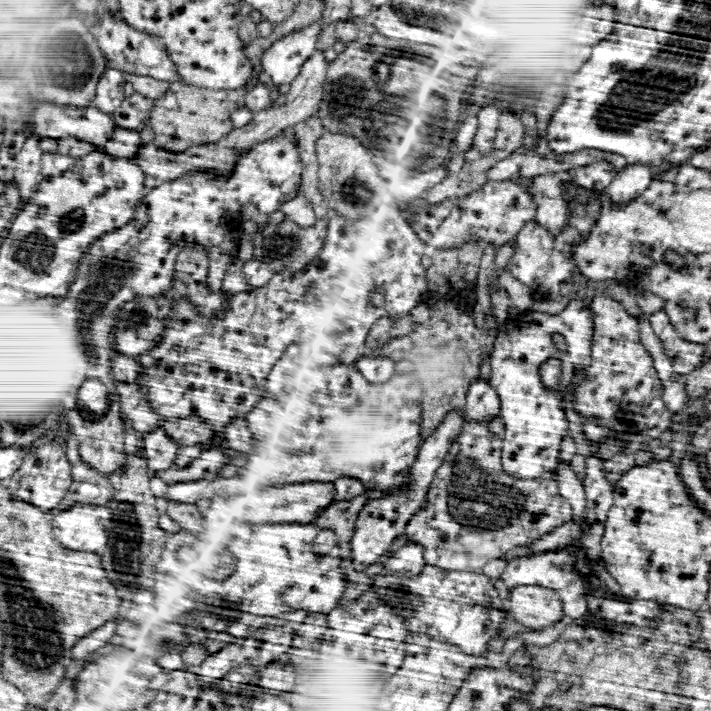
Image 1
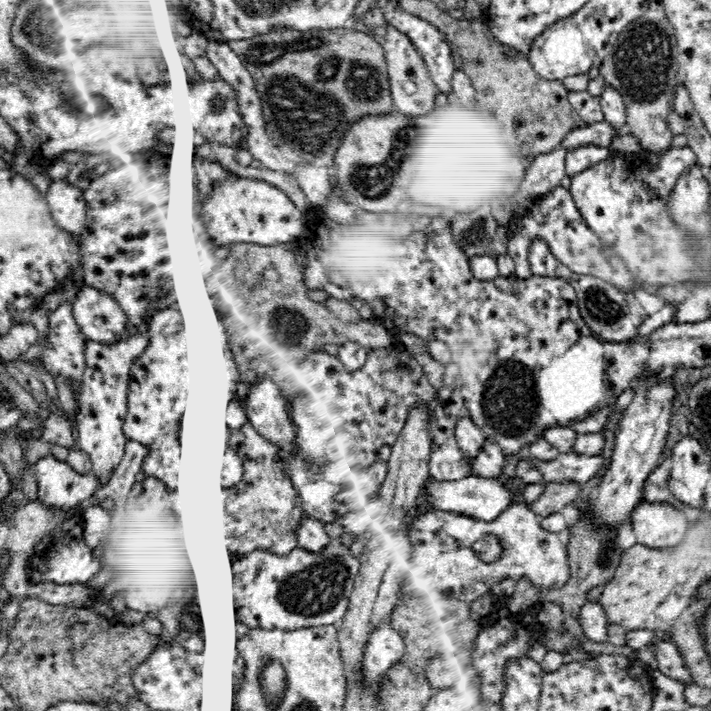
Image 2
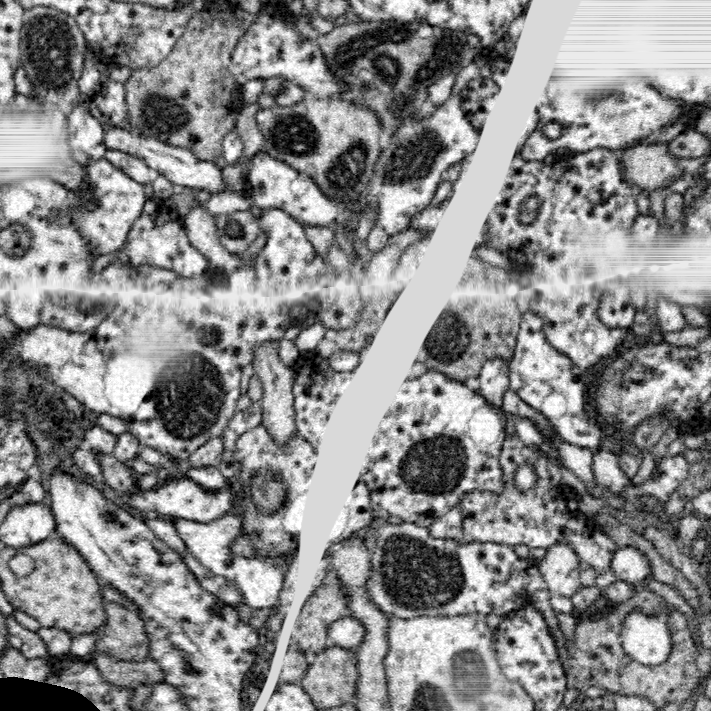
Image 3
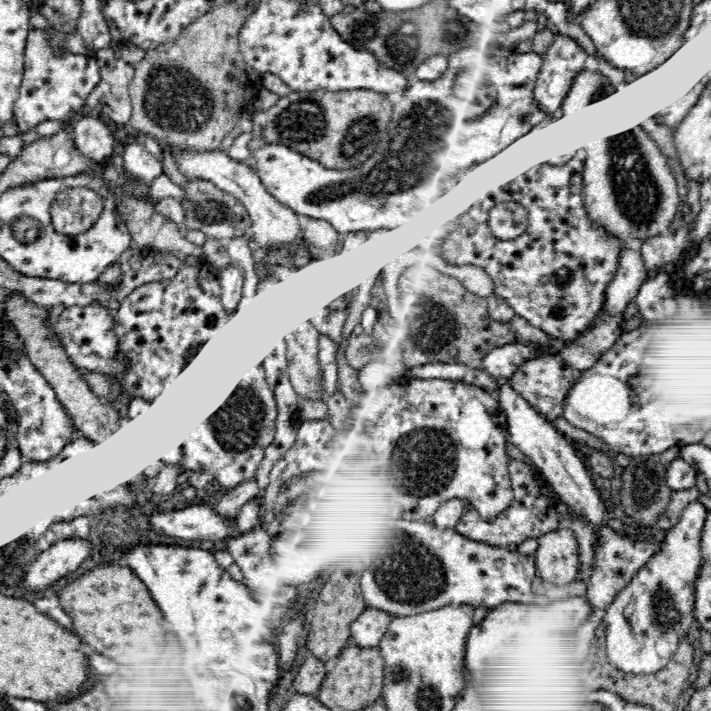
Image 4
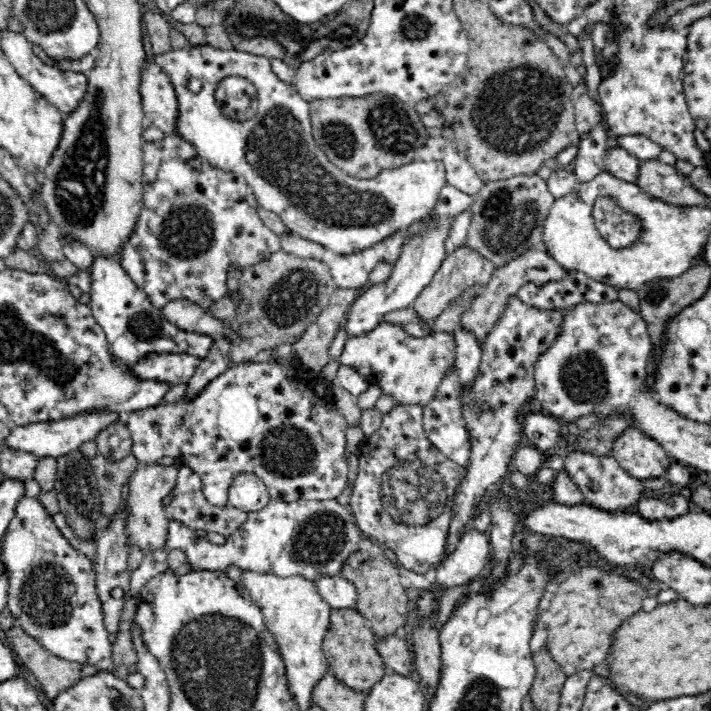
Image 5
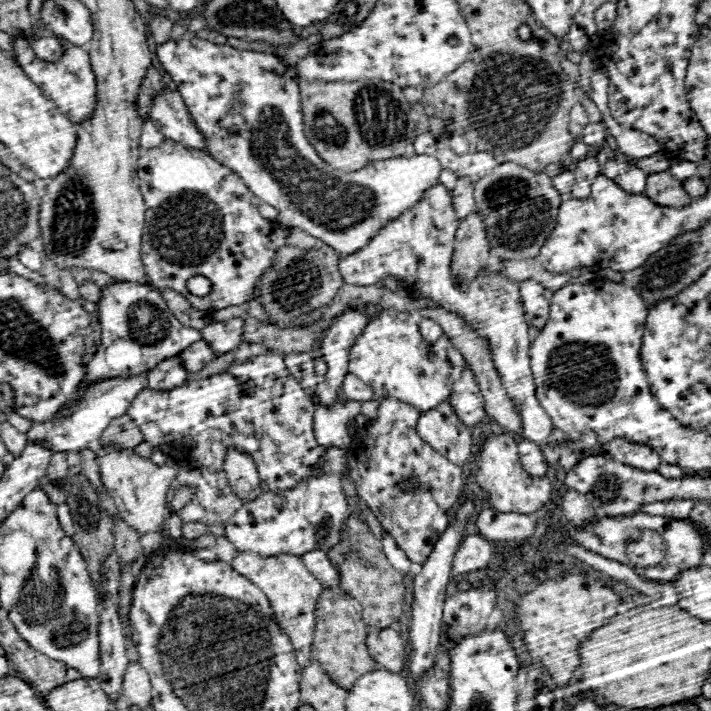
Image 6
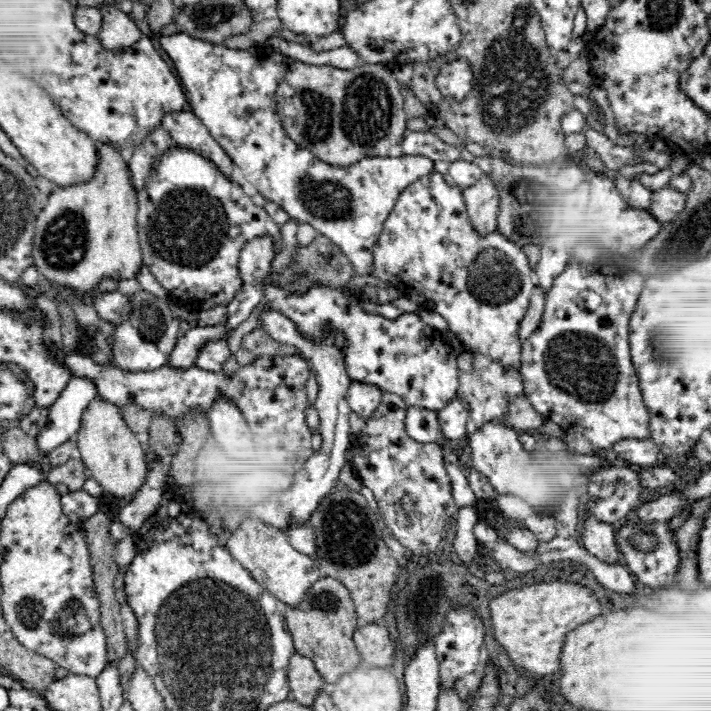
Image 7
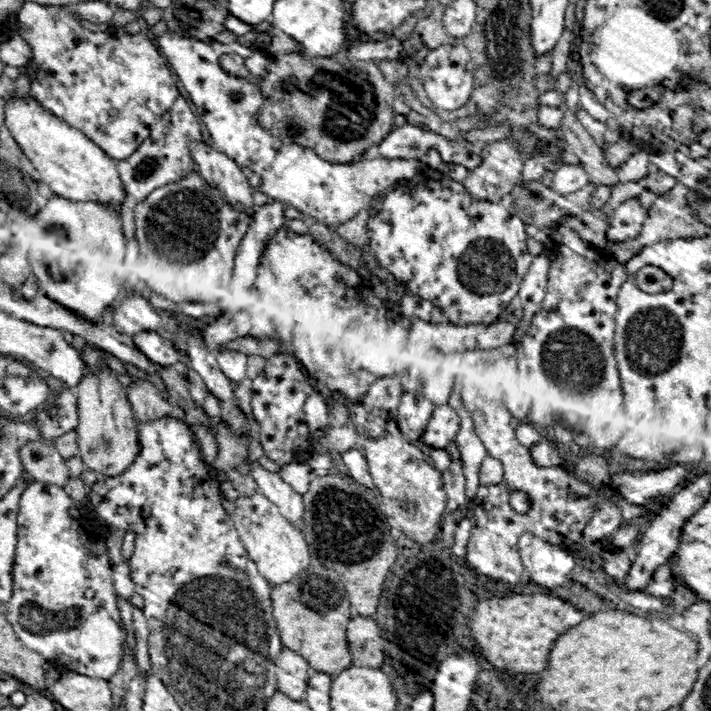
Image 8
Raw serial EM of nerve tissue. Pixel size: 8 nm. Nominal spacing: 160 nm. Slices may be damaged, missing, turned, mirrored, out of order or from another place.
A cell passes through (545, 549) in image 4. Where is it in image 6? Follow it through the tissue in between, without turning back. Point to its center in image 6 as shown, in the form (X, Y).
(140, 488)

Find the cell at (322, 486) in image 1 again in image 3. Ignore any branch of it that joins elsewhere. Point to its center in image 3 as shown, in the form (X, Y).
(185, 499)

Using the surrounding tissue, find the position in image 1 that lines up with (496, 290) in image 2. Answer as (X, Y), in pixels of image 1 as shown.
(241, 292)

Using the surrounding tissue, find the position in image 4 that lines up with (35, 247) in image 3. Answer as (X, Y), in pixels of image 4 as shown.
(45, 242)

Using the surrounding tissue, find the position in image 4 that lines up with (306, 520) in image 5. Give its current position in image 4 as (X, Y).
(407, 533)

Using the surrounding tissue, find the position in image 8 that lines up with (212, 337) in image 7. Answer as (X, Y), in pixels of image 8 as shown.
(218, 338)

